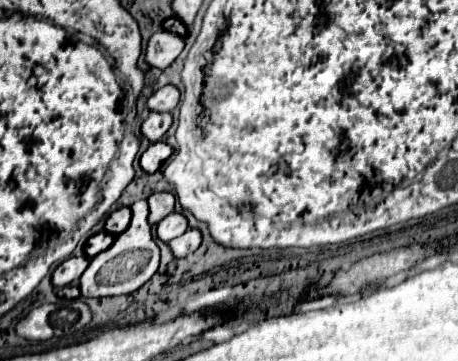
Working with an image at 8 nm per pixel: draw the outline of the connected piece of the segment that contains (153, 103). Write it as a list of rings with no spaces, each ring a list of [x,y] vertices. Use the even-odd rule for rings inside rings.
[[[165,85],[163,89],[155,91],[147,99],[147,109],[149,111],[173,111],[179,103],[179,89],[173,85]]]

